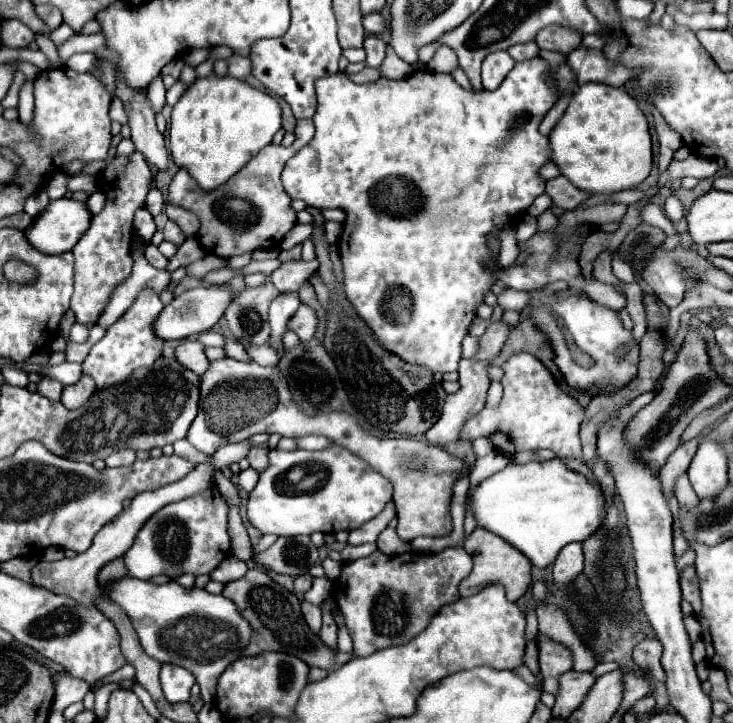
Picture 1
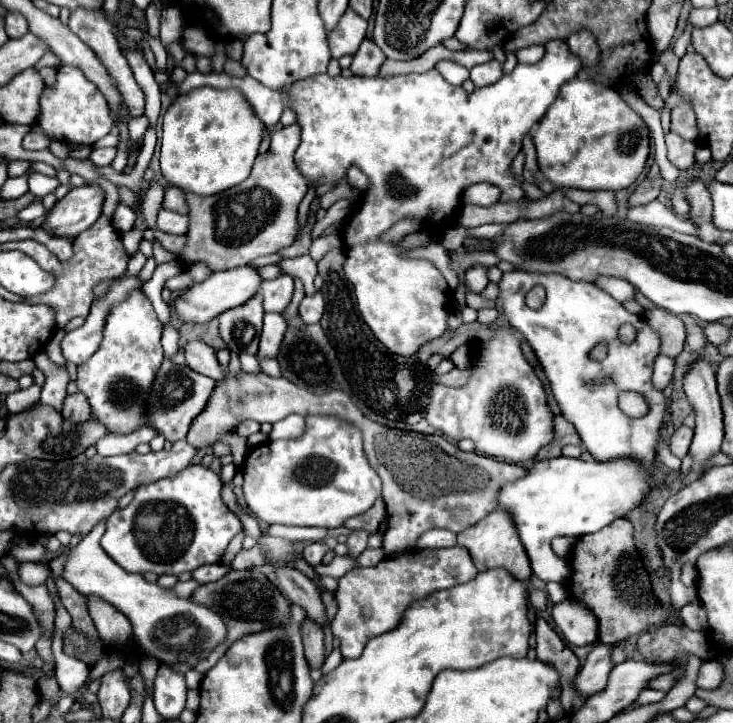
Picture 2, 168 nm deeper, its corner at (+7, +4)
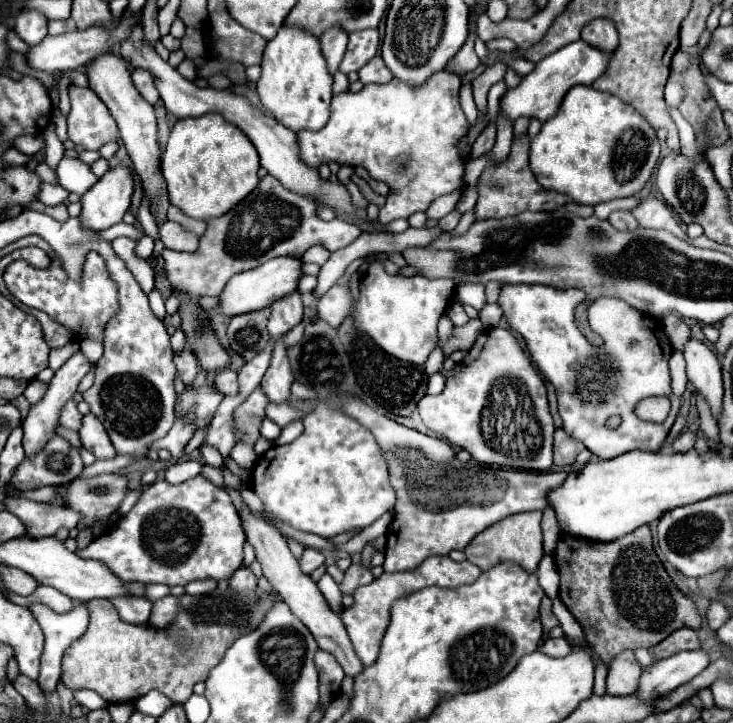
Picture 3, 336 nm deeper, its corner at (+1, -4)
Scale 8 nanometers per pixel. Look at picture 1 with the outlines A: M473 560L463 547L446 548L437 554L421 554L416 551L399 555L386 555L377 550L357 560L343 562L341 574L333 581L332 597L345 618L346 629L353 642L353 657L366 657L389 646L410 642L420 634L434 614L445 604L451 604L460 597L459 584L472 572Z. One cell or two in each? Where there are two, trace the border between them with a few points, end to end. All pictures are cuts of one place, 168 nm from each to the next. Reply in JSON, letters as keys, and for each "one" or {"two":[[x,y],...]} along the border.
{"A":"one"}

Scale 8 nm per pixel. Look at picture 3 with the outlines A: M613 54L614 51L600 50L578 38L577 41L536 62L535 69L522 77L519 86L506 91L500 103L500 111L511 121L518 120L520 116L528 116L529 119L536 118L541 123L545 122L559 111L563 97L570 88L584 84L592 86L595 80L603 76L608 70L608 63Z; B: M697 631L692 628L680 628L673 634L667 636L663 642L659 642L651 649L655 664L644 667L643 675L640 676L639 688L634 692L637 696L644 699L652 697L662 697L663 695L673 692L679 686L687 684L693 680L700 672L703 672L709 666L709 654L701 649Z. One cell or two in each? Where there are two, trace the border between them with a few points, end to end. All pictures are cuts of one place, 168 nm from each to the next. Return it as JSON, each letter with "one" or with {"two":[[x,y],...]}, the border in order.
{"A":"one","B":{"two":[[700,649],[678,651],[669,657],[656,660]]}}

